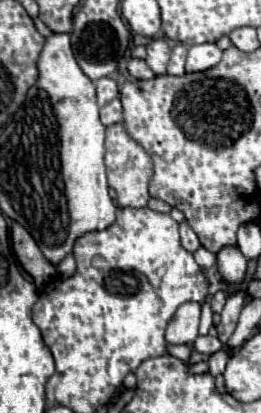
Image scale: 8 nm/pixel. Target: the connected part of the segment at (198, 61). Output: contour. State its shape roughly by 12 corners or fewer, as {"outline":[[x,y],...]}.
{"outline":[[216,44],[190,46],[186,72],[216,66],[222,50]]}

